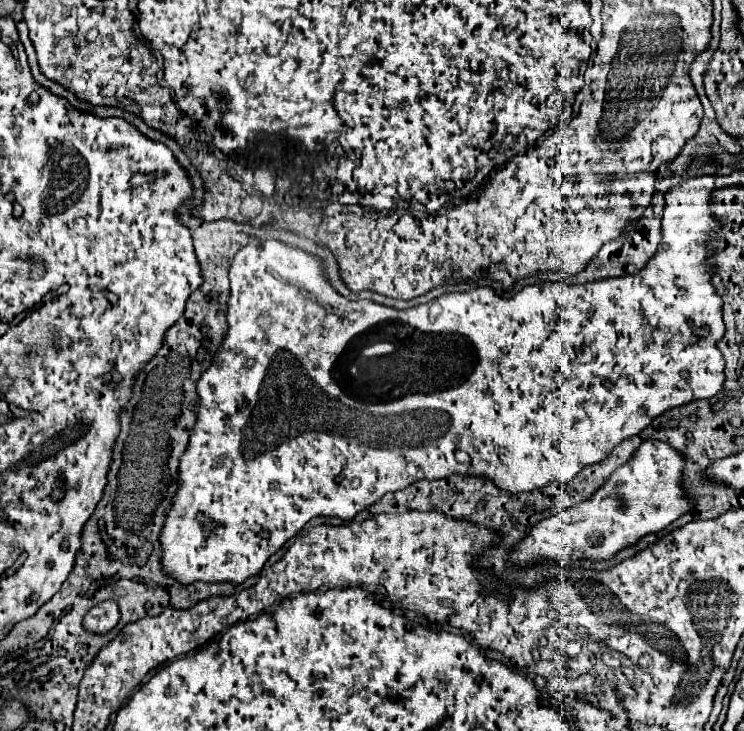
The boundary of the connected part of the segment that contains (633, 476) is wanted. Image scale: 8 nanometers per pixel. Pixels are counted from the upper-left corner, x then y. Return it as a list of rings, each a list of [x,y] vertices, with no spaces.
[[[645,440],[633,458],[615,470],[593,498],[537,524],[529,532],[529,538],[515,546],[509,562],[529,564],[539,556],[557,558],[561,564],[573,564],[579,558],[609,560],[617,550],[633,546],[645,534],[663,530],[691,508],[679,484],[683,466],[681,456],[669,444]]]

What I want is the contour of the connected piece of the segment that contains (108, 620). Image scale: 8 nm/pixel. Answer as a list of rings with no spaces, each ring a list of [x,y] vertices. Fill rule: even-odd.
[[[113,600],[101,602],[89,610],[89,614],[83,618],[83,624],[91,632],[109,632],[119,622],[119,610]]]

